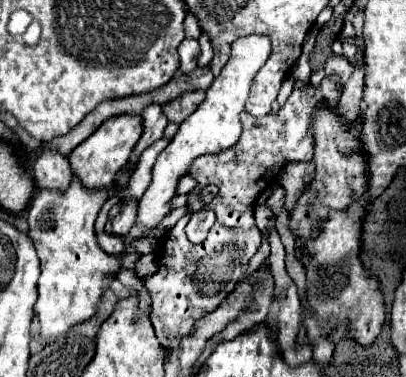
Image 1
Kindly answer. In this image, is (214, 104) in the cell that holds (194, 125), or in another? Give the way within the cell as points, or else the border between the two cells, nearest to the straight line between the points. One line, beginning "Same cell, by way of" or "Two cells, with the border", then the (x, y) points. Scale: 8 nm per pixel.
Same cell, by way of (209, 120)

